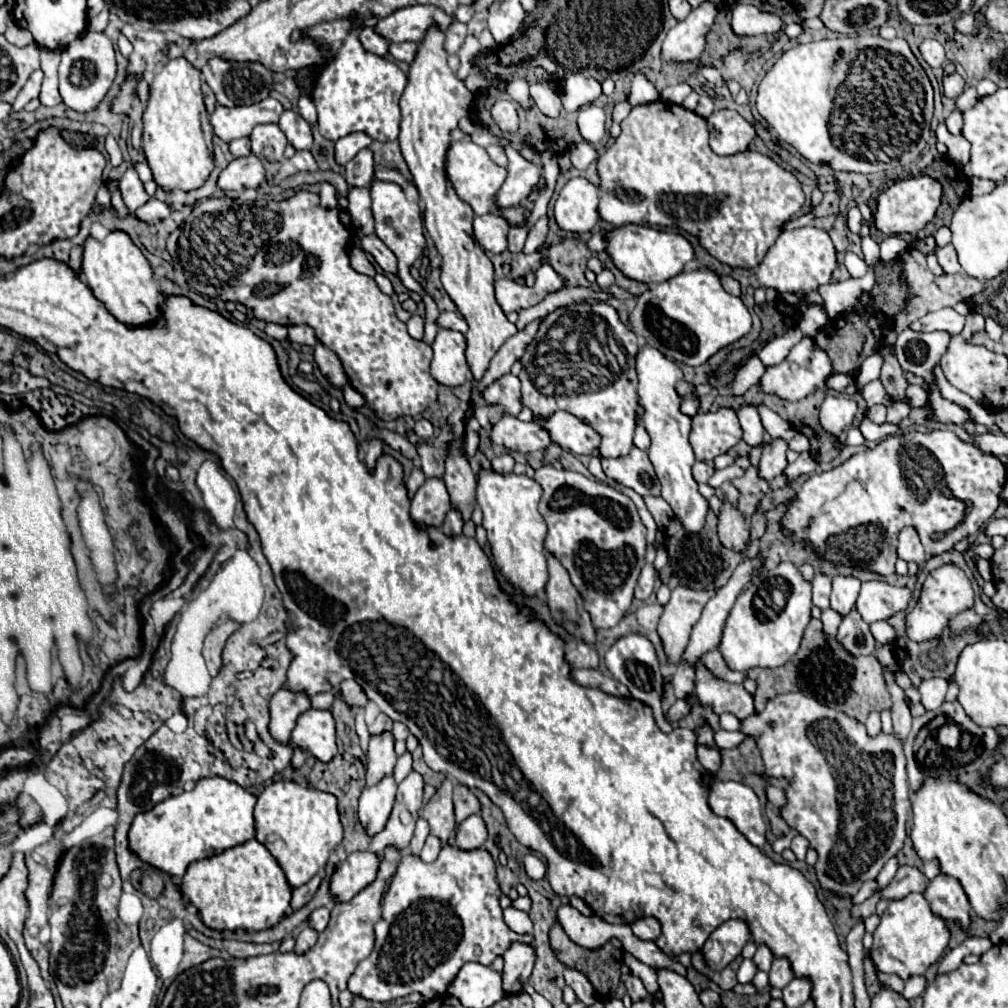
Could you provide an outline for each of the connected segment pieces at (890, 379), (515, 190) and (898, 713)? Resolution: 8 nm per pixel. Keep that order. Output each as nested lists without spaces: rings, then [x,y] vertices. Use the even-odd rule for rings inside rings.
[[[882,358],[882,372],[880,372],[880,380],[884,382],[886,392],[894,398],[894,400],[906,400],[906,388],[908,382],[904,378],[904,372],[900,372],[900,366],[896,364],[896,358]]]
[[[506,148],[508,154],[508,176],[502,184],[502,188],[496,192],[496,206],[498,208],[510,208],[516,206],[520,200],[528,198],[530,190],[538,186],[540,168],[524,160],[516,150]]]
[[[886,674],[886,684],[888,684],[888,690],[890,690],[892,700],[894,700],[894,706],[892,706],[894,736],[904,744],[904,742],[906,742],[906,736],[908,736],[908,732],[910,732],[910,726],[912,726],[910,708],[908,708],[908,704],[904,702],[904,692],[902,692],[898,686],[894,686],[892,674]]]

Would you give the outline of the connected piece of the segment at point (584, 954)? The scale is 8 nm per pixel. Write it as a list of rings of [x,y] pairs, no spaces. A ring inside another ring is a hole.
[[[554,926],[550,930],[550,948],[554,952],[554,956],[568,968],[574,968],[578,972],[582,972],[590,984],[594,986],[594,992],[600,996],[600,998],[606,998],[610,996],[616,988],[618,988],[618,982],[620,982],[620,966],[622,966],[622,944],[618,938],[612,938],[608,940],[602,948],[596,948],[596,950],[588,950],[588,948],[582,948],[578,946],[576,942],[572,942],[566,934],[554,934]]]

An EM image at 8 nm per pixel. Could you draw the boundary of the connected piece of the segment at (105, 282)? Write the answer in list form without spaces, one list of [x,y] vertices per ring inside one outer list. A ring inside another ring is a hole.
[[[110,232],[104,242],[94,238],[86,240],[82,274],[94,292],[94,296],[106,306],[106,310],[118,320],[132,328],[154,324],[160,318],[160,290],[152,276],[152,268],[140,248],[136,248],[128,234]]]

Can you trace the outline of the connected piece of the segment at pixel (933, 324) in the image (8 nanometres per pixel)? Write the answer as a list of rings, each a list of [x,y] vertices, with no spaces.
[[[946,306],[946,308],[940,308],[936,312],[926,314],[920,320],[916,320],[910,328],[912,330],[924,330],[924,332],[942,330],[942,332],[948,332],[950,336],[956,336],[962,332],[964,322],[966,322],[964,316],[960,316],[952,306]]]

